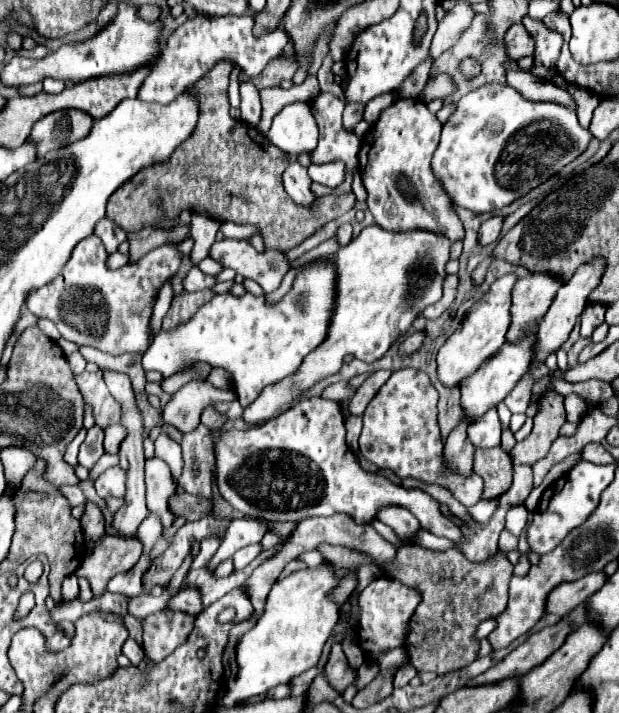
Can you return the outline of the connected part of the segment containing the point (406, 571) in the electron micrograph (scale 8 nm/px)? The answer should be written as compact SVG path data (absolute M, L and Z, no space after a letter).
M406 545L396 553L396 567L382 569L396 571L392 579L422 593L422 603L408 621L404 641L408 655L406 663L416 667L416 671L446 675L478 659L480 641L474 633L482 621L496 617L506 609L508 583L512 579L514 565L500 555L490 557L486 563L470 563L456 546L438 553L420 545Z

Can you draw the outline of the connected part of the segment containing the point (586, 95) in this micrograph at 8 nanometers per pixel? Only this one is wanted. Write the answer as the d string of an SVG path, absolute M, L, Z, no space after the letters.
M568 85L566 89L572 95L572 99L576 101L576 113L578 113L580 123L584 127L588 127L590 119L592 119L592 111L600 103L600 97L594 91L588 91L588 89L582 89L582 87L576 87L576 85Z

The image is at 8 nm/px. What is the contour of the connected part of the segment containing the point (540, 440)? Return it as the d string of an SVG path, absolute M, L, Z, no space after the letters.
M548 393L538 407L538 415L534 417L534 429L532 433L522 441L516 443L514 449L510 451L514 465L534 465L538 459L542 459L552 441L556 439L560 427L566 423L566 413L564 413L564 399L556 393Z

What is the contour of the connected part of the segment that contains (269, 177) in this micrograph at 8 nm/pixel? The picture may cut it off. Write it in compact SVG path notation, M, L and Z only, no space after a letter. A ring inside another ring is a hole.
M222 61L222 67L216 65L210 71L208 81L200 79L194 85L194 89L200 91L200 121L176 155L172 155L168 163L140 171L136 179L124 183L124 187L114 191L108 199L106 215L124 231L138 231L144 225L158 227L162 217L174 219L182 209L190 209L220 223L232 221L256 225L266 247L284 253L356 205L354 193L326 195L316 199L312 207L296 205L290 199L282 187L282 171L288 165L286 153L268 143L258 129L248 127L248 123L242 125L242 121L230 117L228 81L232 69L232 61ZM204 179L208 181L208 187L204 187Z

